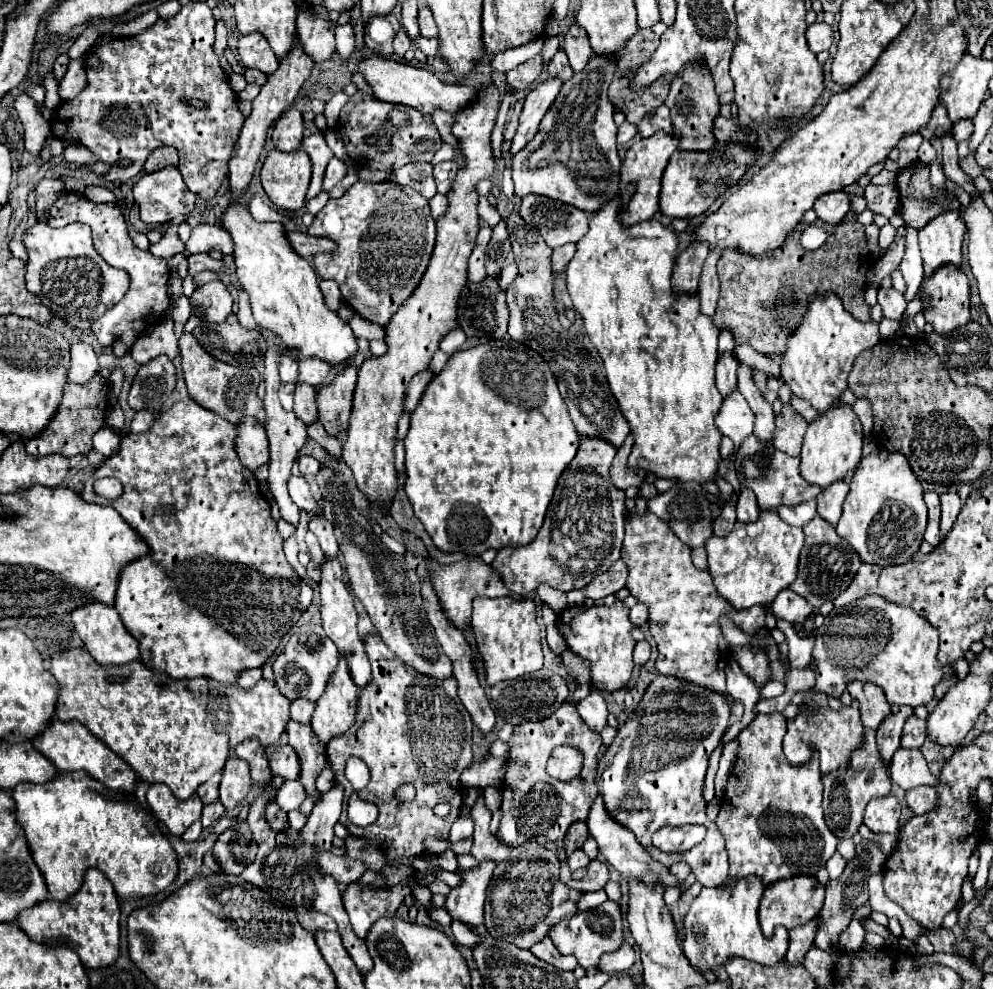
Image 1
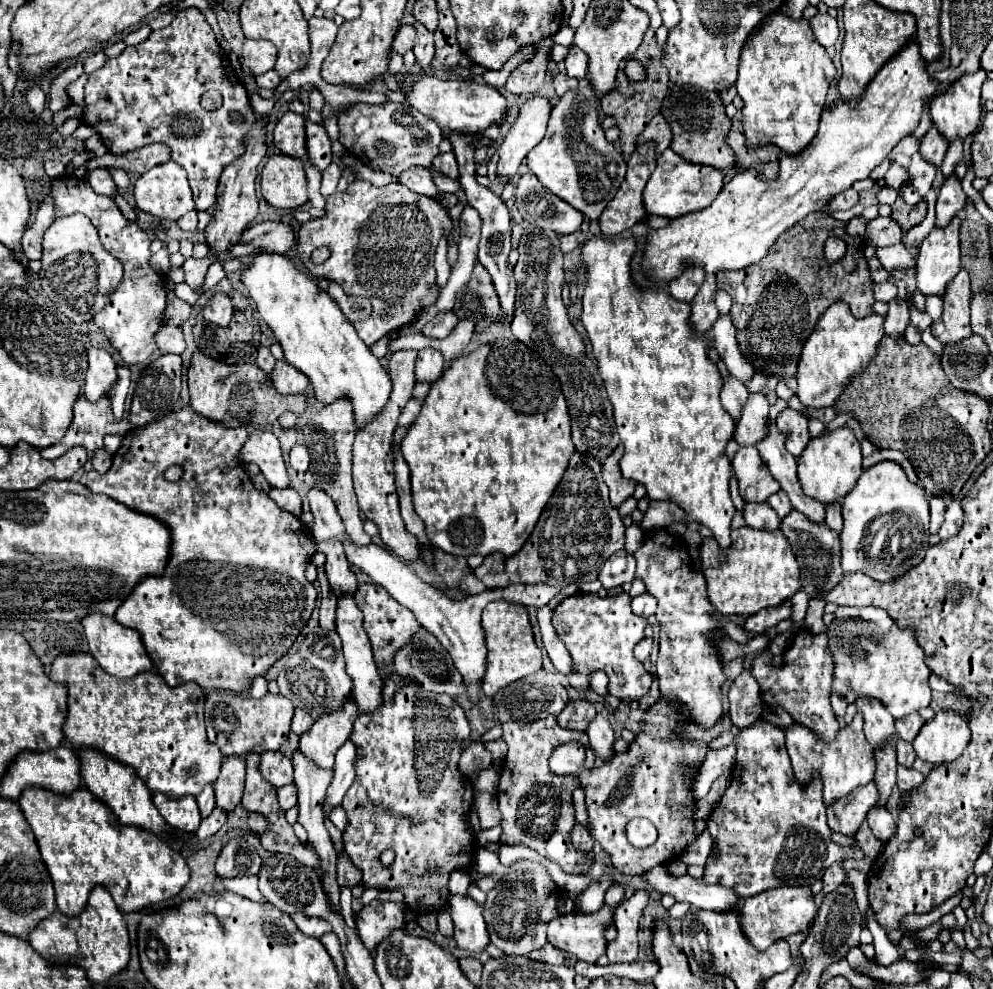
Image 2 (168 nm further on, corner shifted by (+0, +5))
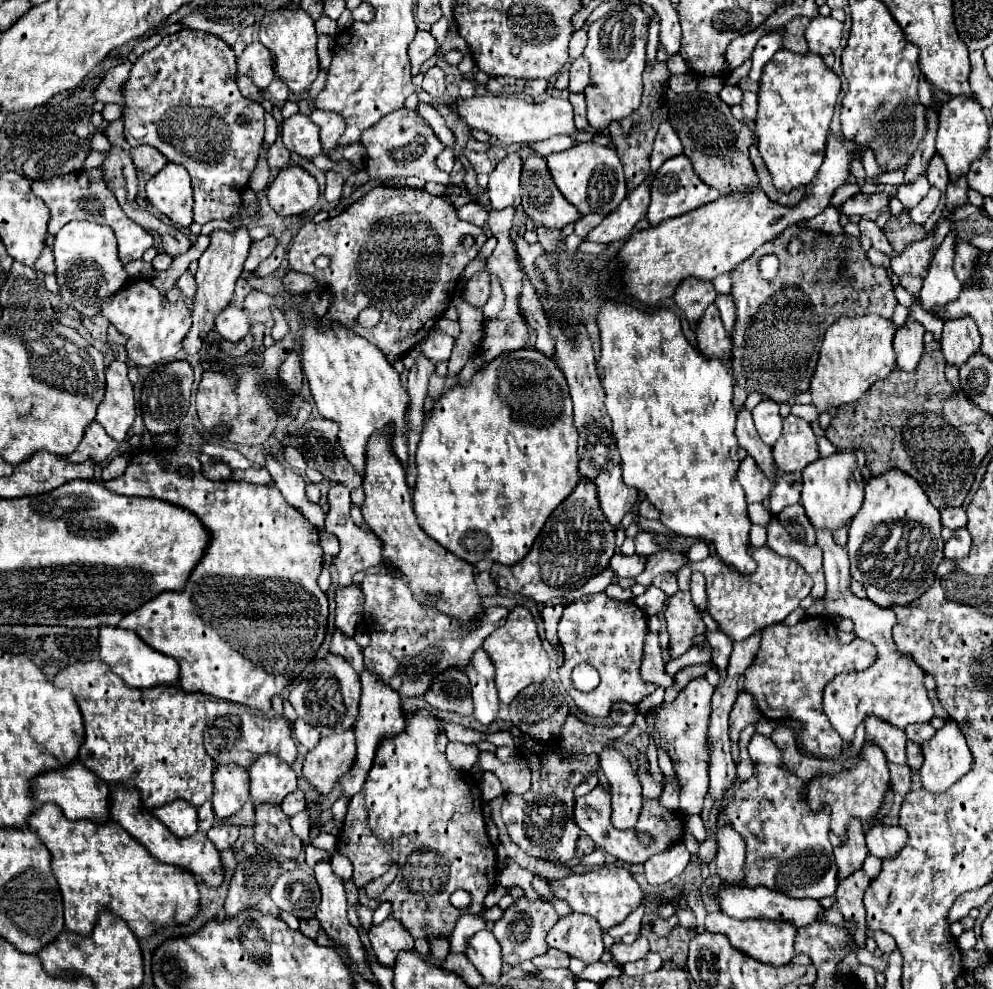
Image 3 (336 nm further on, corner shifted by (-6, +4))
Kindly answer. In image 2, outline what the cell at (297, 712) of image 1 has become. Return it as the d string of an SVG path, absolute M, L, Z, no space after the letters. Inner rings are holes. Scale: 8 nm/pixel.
M296 708L294 718L292 718L292 732L298 734L298 736L302 736L306 730L310 730L312 724L314 724L314 720L310 718L310 714L304 712L304 710L300 710L300 708Z

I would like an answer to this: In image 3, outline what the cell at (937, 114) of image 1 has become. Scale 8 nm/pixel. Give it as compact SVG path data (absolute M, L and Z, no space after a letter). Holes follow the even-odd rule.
M936 153L932 157L932 161L928 163L926 177L928 177L930 185L936 185L940 191L946 191L946 185L950 181L950 177L948 177L948 169L944 167L944 159L940 159L940 153Z

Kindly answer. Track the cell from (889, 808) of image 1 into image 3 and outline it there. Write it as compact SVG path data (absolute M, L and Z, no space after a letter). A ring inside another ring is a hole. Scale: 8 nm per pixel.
M876 823L868 833L866 833L866 845L872 855L884 859L896 855L904 845L908 843L908 833L906 829L898 825L884 825Z

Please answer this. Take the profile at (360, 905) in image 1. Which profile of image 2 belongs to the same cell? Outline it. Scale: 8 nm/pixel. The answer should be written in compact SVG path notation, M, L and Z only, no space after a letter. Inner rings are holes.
M385 902L380 908L362 908L356 916L360 940L370 952L374 952L378 942L390 936L392 930L404 930L406 921L404 907L394 902Z

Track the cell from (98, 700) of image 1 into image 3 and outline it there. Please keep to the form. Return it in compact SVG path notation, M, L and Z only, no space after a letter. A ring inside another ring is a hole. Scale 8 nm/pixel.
M86 661L74 663L62 669L54 677L56 687L66 687L74 693L76 703L82 711L84 719L84 745L80 747L78 759L100 779L110 785L122 783L128 787L138 787L142 793L144 807L148 811L170 803L172 799L186 799L200 807L208 801L214 793L214 759L206 753L202 745L204 729L206 729L206 709L204 709L204 695L186 693L178 685L164 685L164 687L148 687L148 691L136 691L122 683L118 675L108 671L104 661Z

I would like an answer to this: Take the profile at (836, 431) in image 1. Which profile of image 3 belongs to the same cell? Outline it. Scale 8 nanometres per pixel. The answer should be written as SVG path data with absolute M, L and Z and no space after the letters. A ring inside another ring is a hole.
M836 451L830 457L820 457L802 471L802 505L814 527L836 529L846 525L860 509L864 499L864 479L856 463L854 451Z

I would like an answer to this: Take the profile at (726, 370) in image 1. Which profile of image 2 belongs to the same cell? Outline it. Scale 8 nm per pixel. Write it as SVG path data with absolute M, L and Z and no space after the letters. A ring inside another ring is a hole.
M730 376L724 382L720 400L722 400L722 406L726 408L726 412L734 418L734 422L738 422L738 414L742 414L742 406L746 404L746 398L748 398L746 386L742 382L738 382L734 376Z

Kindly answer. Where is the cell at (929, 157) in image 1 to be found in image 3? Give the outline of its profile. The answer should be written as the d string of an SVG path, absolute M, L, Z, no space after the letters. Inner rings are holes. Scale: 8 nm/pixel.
M930 187L928 195L926 195L916 207L910 209L910 217L912 217L912 221L924 225L926 219L932 215L932 211L938 207L938 201L940 201L940 191L938 191L936 187Z

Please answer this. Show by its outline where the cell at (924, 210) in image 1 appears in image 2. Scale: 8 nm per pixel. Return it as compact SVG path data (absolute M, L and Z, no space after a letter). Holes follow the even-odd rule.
M898 198L898 200L892 204L892 216L890 216L890 218L898 222L898 226L902 228L902 232L908 232L910 228L918 226L918 224L924 220L926 210L928 210L926 202L918 202L918 204L914 204L914 206L908 206L902 198Z

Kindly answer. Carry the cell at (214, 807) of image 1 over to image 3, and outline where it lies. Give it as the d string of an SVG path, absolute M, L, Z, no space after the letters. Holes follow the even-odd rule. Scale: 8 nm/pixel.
M218 823L208 831L208 839L216 845L218 851L228 849L238 839L238 827L230 825L230 823Z

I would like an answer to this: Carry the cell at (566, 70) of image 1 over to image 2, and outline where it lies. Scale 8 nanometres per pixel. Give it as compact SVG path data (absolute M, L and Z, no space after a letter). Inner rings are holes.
M558 74L554 78L554 88L558 96L564 96L568 90L576 90L578 88L578 80L574 78L566 78L566 74Z

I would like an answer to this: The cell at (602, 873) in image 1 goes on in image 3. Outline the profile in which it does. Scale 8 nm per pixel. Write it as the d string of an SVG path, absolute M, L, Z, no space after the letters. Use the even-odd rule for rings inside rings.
M512 727L510 733L528 759L532 769L532 787L524 795L504 795L502 819L508 827L508 835L522 851L536 859L566 863L576 857L576 839L580 837L580 827L572 815L576 803L574 789L600 769L600 759L596 755L562 757L552 743L522 735L518 727Z

